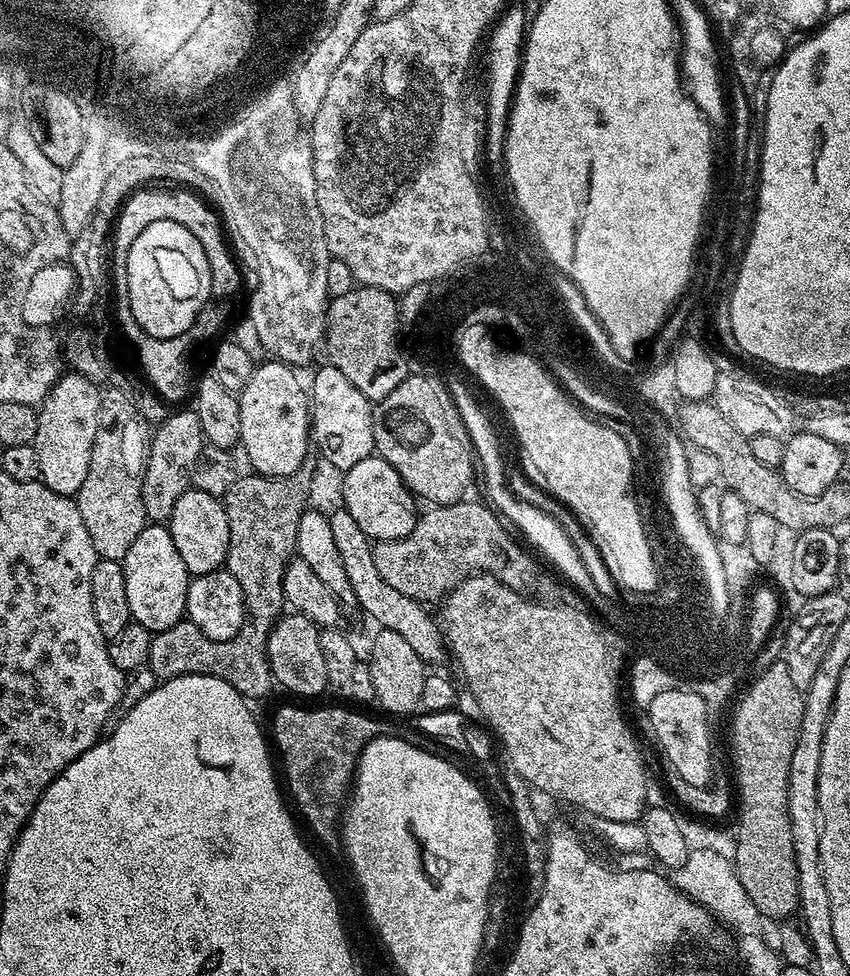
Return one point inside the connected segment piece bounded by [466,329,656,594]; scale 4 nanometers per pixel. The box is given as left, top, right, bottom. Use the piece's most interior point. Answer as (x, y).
(586, 469)

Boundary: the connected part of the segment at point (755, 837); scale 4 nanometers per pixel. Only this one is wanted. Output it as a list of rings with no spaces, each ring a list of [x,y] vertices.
[[[783,662],[772,664],[748,689],[744,692],[744,697],[740,700],[740,705],[736,708],[736,713],[732,716],[732,760],[736,763],[736,784],[735,791],[740,791],[740,810],[738,817],[741,821],[740,829],[740,848],[737,850],[738,860],[736,861],[736,874],[745,887],[746,894],[750,896],[750,901],[754,902],[761,915],[769,921],[787,921],[787,916],[795,917],[800,906],[800,895],[798,894],[798,866],[794,858],[794,838],[790,834],[790,810],[788,809],[788,783],[790,782],[790,758],[794,758],[794,746],[802,726],[802,714],[804,713],[804,692],[794,686],[790,679],[787,666]]]

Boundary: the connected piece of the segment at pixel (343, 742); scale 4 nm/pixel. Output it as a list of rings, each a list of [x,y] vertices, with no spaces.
[[[280,708],[277,710],[276,744],[284,755],[284,772],[288,775],[286,788],[290,796],[292,791],[293,798],[300,803],[300,812],[308,819],[309,826],[316,831],[318,839],[325,840],[328,844],[334,843],[335,840],[337,843],[338,817],[341,815],[346,793],[353,783],[356,765],[360,762],[364,747],[381,735],[381,732],[382,728],[374,717],[367,716],[364,712],[355,712],[352,708]]]

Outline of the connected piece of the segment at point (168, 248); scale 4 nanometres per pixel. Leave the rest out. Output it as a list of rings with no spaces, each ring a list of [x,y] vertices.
[[[154,222],[146,226],[142,234],[138,234],[134,246],[130,246],[126,260],[126,279],[129,283],[130,310],[133,311],[138,326],[156,339],[174,338],[190,330],[195,316],[212,295],[212,275],[202,245],[194,238],[194,234],[190,234],[190,230],[186,230],[186,226],[178,222]]]

